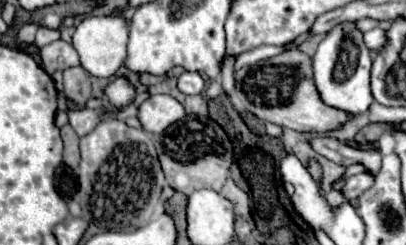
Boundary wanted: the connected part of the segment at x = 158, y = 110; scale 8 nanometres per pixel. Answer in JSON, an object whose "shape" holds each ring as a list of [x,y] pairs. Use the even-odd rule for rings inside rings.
{"shape":[[[150,95],[138,105],[138,121],[146,133],[162,133],[184,115],[184,107],[170,95]]]}

